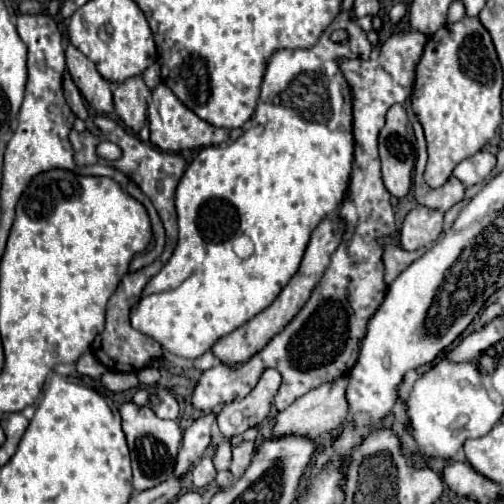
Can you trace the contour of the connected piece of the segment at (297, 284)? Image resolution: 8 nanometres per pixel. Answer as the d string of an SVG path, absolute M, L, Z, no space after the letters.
M330 214L326 220L320 222L320 226L312 232L312 238L308 242L308 248L306 248L306 254L302 258L302 264L298 268L298 272L292 276L292 280L282 288L282 292L278 294L278 298L266 308L262 310L260 314L256 314L252 320L248 320L244 326L236 328L234 332L230 332L228 336L220 338L210 350L212 354L222 362L222 364L228 364L228 366L242 366L246 364L254 354L258 354L298 312L300 308L304 306L304 302L310 298L310 292L314 290L314 286L318 284L318 280L322 278L324 270L328 268L328 262L330 262L330 256L332 256L332 250L336 250L336 242L340 242L340 234L342 234L344 226L340 226L340 222L336 222L336 214Z

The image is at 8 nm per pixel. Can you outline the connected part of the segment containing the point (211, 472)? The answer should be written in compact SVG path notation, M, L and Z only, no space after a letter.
M202 456L200 462L192 468L192 482L196 488L206 488L216 476L216 470L212 466L212 458L210 456Z

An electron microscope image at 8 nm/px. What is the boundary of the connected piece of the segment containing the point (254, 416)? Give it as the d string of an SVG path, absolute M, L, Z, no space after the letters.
M274 368L264 370L258 384L246 398L230 402L218 412L220 432L226 438L232 438L236 434L246 432L248 428L258 426L270 414L278 386L280 386L280 372Z

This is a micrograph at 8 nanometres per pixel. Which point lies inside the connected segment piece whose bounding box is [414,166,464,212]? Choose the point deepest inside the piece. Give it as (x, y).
(443, 198)

